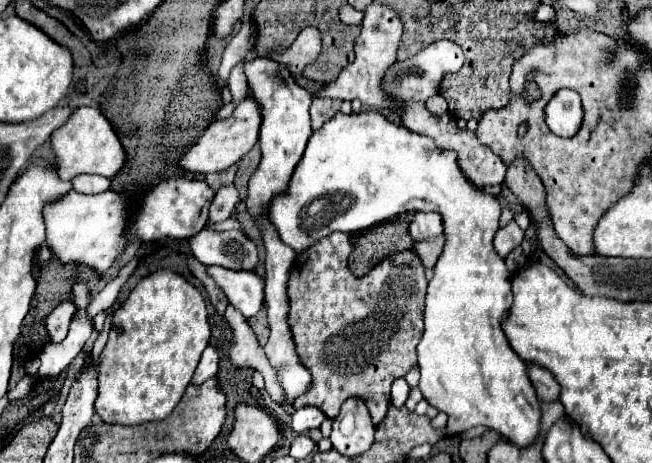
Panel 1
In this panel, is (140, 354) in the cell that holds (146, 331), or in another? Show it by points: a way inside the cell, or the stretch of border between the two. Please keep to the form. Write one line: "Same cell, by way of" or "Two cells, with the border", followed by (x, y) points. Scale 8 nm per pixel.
Same cell, by way of (134, 338), (135, 355)

